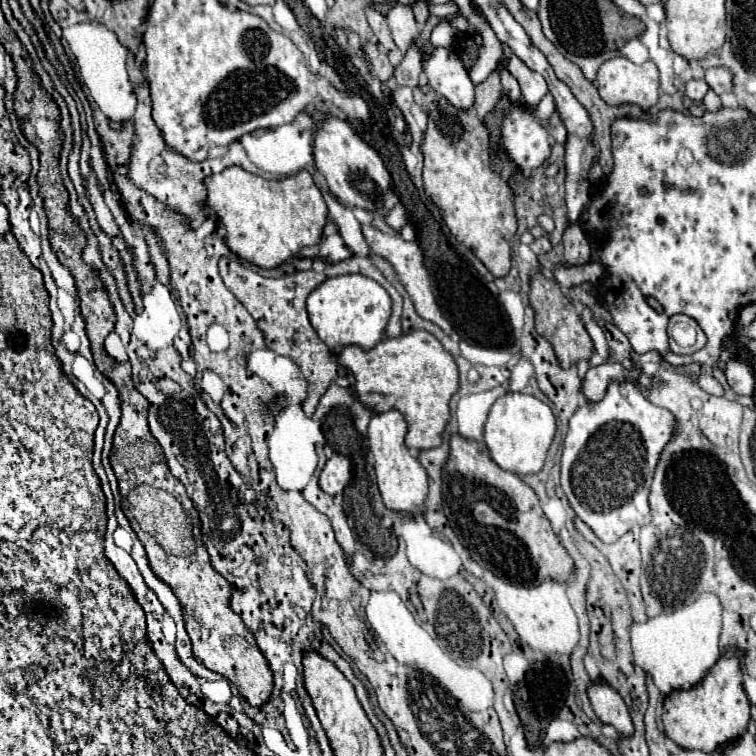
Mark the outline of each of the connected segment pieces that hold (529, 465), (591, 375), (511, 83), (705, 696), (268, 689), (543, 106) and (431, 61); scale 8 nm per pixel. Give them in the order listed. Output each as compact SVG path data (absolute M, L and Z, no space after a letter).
M505 393L493 403L489 411L489 419L485 423L485 443L493 461L501 469L517 475L531 475L543 469L555 429L557 423L549 405L545 405L533 395Z
M601 363L597 367L591 367L583 379L583 393L589 401L593 399L601 399L605 395L605 389L609 383L613 381L631 381L633 385L641 387L639 383L641 377L641 367L639 365L631 365L631 367L623 367L621 363Z
M499 62L497 71L500 75L502 87L511 101L517 102L521 98L521 89L518 81L508 72L502 62Z
M739 651L733 657L721 655L719 661L707 671L707 675L691 689L675 689L669 695L665 695L665 703L663 703L663 727L665 727L665 735L669 739L673 739L675 743L679 743L683 749L701 749L701 751L715 751L719 745L725 745L733 739L739 737L739 733L747 731L747 723L749 723L749 699L745 695L743 689L743 667L741 667L741 655L743 651Z
M139 525L131 527L137 531L147 551L153 573L165 583L169 583L181 601L185 627L193 643L195 659L203 663L207 669L227 677L239 689L239 693L249 701L249 705L261 707L263 703L267 703L273 693L273 671L265 655L257 647L253 633L245 627L243 619L231 609L229 605L231 585L221 573L213 569L205 545L197 545L197 551L191 557L175 557L165 553L151 535L141 531Z
M547 93L545 99L539 103L539 107L537 107L537 111L535 111L533 115L535 115L537 119L543 119L543 125L547 125L549 117L551 117L551 113L553 113L553 105L555 105L555 99L553 99L551 93Z
M429 43L421 45L419 49L431 53L431 57L423 61L423 69L437 97L447 99L453 107L461 111L471 109L475 103L475 87L461 59L449 49L439 49Z

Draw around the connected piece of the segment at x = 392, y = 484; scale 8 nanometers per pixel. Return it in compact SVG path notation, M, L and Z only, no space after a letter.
M397 409L373 413L369 427L367 427L367 437L369 437L369 451L375 459L375 473L377 473L379 491L383 495L383 503L389 509L403 511L409 515L425 513L427 471L405 447L405 435L407 435L407 423L405 423L405 417Z

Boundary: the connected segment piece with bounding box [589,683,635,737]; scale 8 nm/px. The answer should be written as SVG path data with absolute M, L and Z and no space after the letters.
M593 683L589 687L589 699L591 699L595 715L603 723L613 725L623 737L631 737L635 733L627 705L621 699L621 695L613 691L613 687L609 687L607 683Z

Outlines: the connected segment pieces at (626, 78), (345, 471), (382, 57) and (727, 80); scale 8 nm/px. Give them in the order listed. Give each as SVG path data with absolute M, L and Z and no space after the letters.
M625 57L609 59L597 73L599 93L607 103L633 103L649 111L659 101L659 69L653 61L635 65Z
M335 453L323 467L319 477L319 487L329 495L341 495L351 479L351 461L345 455Z
M365 43L365 53L367 53L373 75L377 75L381 81L387 81L387 79L393 77L395 67L391 65L391 61L389 61L389 57L385 53L377 51L377 47L373 43Z
M711 67L711 69L707 69L705 81L717 95L733 91L733 73L731 73L729 67Z

